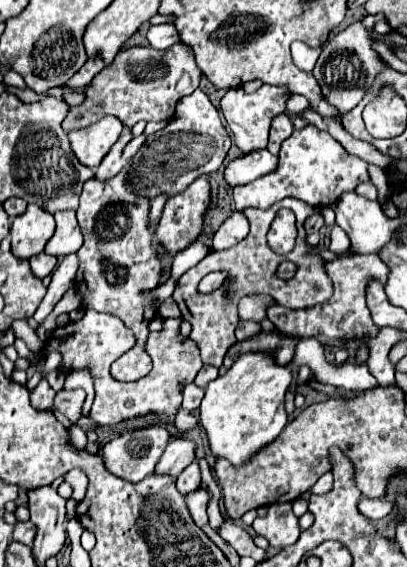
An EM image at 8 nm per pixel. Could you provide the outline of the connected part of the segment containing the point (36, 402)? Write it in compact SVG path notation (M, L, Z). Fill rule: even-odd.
M43 378L37 387L30 393L31 405L37 410L51 410L56 419L60 421L64 427L69 428L70 421L63 414L60 414L54 408L54 397L56 392L50 387L46 378Z

